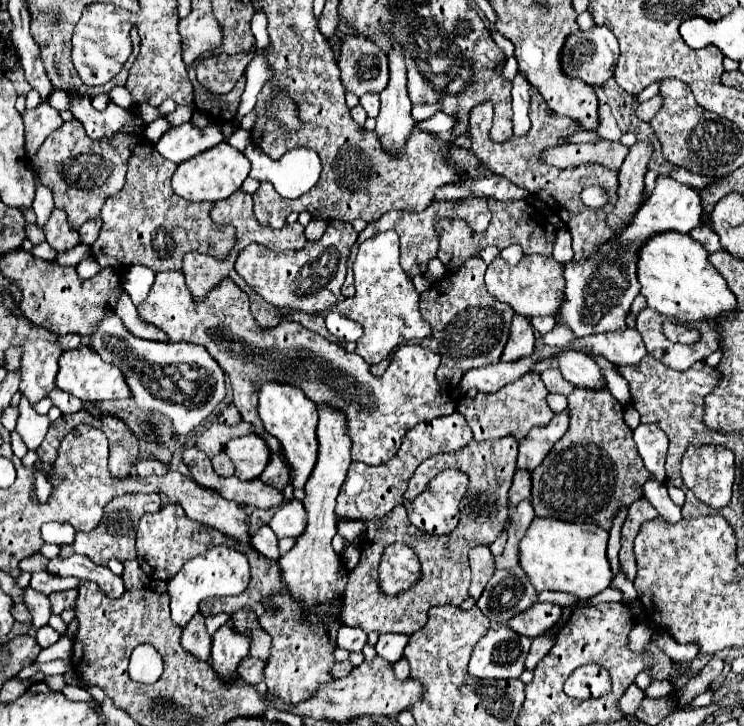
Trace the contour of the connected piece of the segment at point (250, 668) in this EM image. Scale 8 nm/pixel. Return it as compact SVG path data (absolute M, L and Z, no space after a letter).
M244 658L238 666L238 676L246 682L246 684L258 684L264 678L264 662L258 658Z

